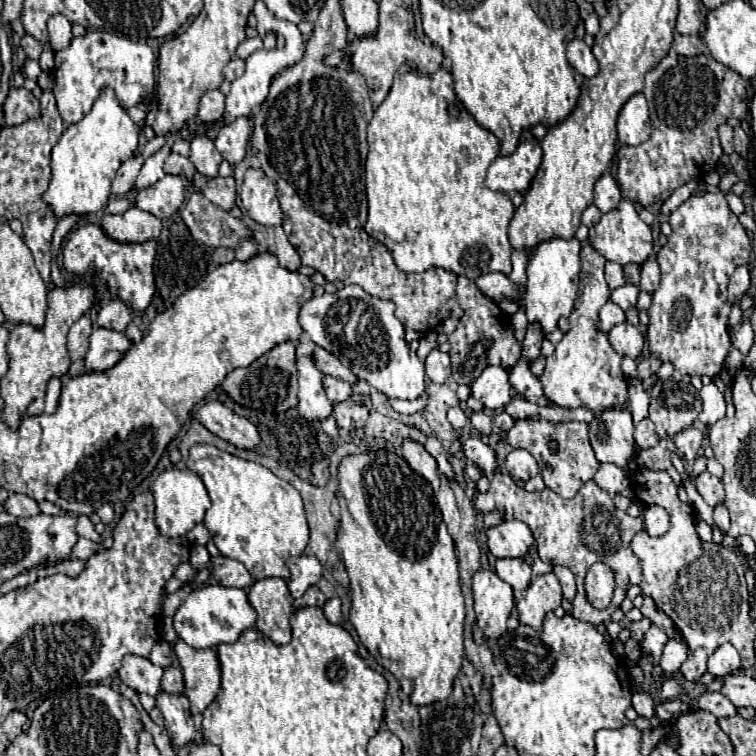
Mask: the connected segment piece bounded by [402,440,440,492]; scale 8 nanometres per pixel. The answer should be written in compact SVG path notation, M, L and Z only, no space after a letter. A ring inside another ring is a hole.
M406 440L402 444L402 454L404 454L404 460L410 464L410 468L416 474L422 474L422 478L426 478L430 482L432 490L438 492L438 488L440 488L440 474L438 474L438 468L436 468L436 460L424 450L424 446L418 444L418 442Z

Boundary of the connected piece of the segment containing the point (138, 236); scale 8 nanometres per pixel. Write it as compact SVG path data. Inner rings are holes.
M132 206L124 214L104 216L102 230L108 238L122 244L142 244L154 240L160 234L160 220L152 214Z

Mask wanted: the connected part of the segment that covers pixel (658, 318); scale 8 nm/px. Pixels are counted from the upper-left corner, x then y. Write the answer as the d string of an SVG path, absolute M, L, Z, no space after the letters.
M704 192L692 194L680 208L670 212L668 222L672 226L672 234L668 236L666 246L658 254L658 264L662 272L660 288L652 294L652 306L648 310L648 344L650 350L660 354L666 362L670 360L680 374L688 376L708 376L714 378L722 368L730 350L730 334L728 334L728 314L730 304L726 298L726 286L734 270L742 264L748 264L752 244L746 236L746 230L738 222L736 214L728 208L722 192Z

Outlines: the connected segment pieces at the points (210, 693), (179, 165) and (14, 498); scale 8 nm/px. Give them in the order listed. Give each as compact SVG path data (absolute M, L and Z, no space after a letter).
M178 640L174 644L176 658L180 662L184 674L184 696L190 700L192 714L200 714L214 702L220 686L218 686L218 658L214 650L196 650L186 642Z
M170 154L164 162L164 172L174 174L174 176L182 176L188 182L192 182L192 176L196 174L196 168L192 166L192 162L188 158L178 156L178 154Z
M10 494L8 500L2 504L4 510L16 518L30 518L30 516L36 516L40 512L36 500L32 500L30 496L26 494Z

